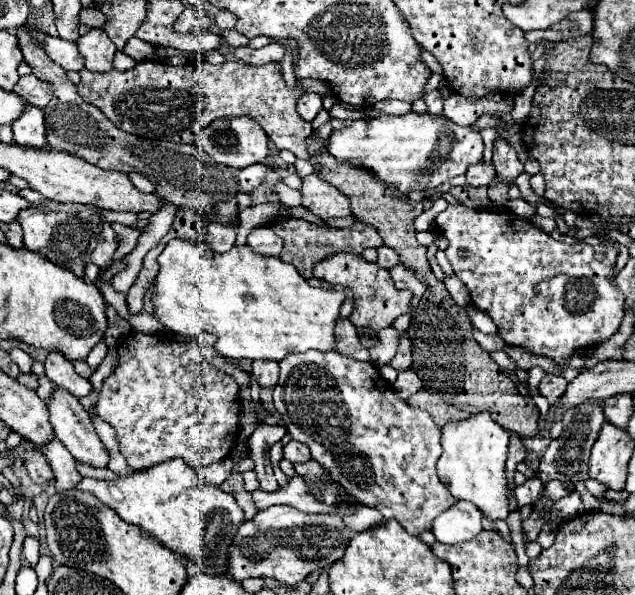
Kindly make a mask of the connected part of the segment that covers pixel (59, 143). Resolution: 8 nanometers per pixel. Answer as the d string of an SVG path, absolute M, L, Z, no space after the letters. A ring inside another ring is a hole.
M20 27L16 31L16 37L20 41L24 61L32 67L32 73L38 79L44 79L54 85L54 99L44 109L46 137L52 149L68 151L70 155L90 161L92 165L98 165L100 169L106 171L142 173L156 185L156 193L160 199L174 203L178 209L192 207L198 213L208 215L210 221L234 221L238 217L238 203L236 203L238 183L234 173L226 165L216 165L216 161L212 161L212 157L208 157L208 153L204 153L194 143L182 145L172 141L152 141L132 133L124 133L112 121L108 121L108 117L104 117L100 109L86 103L78 95L76 87L66 79L66 73L60 65L48 61L48 55L40 45L40 41L48 37L48 33ZM60 107L70 107L70 109L60 109Z

